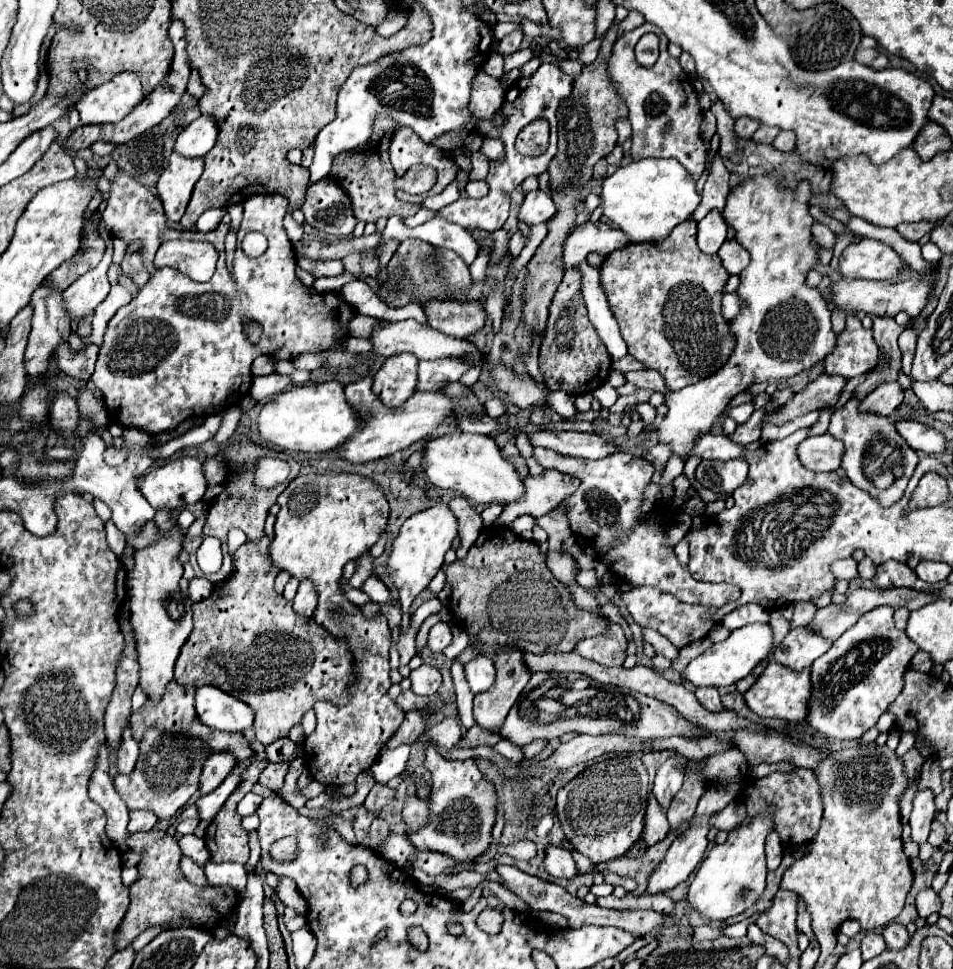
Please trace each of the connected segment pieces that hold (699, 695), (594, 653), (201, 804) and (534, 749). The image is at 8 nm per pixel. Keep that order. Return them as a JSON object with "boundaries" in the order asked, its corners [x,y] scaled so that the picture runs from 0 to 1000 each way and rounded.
{"boundaries":[[[[732,709],[728,715],[730,715],[730,721],[743,734],[758,734],[758,725],[756,725],[756,717],[753,717],[751,709]]],[[[638,643],[638,649],[634,655],[625,655],[625,657],[607,662],[602,672],[630,686],[651,688],[657,680],[657,657],[655,657],[651,645]]],[[[241,798],[233,810],[229,814],[225,814],[225,818],[218,818],[218,820],[212,820],[206,825],[206,833],[208,833],[208,839],[210,839],[210,845],[225,845],[225,841],[233,835],[233,831],[237,829],[237,825],[243,820],[243,816],[252,810],[252,800],[246,800]]],[[[563,763],[558,767],[547,770],[548,775],[550,776],[550,783],[557,783],[563,778],[566,778],[575,768],[575,765]]]]}

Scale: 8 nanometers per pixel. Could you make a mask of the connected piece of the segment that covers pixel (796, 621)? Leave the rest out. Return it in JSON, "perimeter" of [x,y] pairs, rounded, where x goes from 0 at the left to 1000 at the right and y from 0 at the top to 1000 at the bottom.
{"perimeter":[[[837,621],[832,623],[833,632],[829,640],[829,648],[846,646],[854,638],[858,627],[852,621]]]}

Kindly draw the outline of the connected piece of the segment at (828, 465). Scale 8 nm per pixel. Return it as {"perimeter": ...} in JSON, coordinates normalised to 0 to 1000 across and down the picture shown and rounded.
{"perimeter":[[[865,447],[850,451],[837,459],[837,472],[850,486],[877,486],[886,472],[884,455]]]}

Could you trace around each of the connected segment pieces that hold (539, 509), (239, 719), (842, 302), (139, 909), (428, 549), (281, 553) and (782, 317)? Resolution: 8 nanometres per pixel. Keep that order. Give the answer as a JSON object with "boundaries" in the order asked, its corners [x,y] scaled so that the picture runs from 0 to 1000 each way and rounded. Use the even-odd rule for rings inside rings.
{"boundaries":[[[[581,484],[571,486],[567,492],[554,490],[550,498],[552,498],[552,515],[548,515],[548,519],[535,519],[535,523],[529,523],[520,540],[525,542],[537,540],[544,531],[550,529],[560,534],[573,531],[583,521],[588,521],[594,513],[598,513],[609,501],[604,492]]],[[[225,707],[206,711],[206,736],[214,748],[237,756],[254,756],[267,748],[267,732]]],[[[884,288],[881,292],[875,294],[875,313],[890,323],[894,321],[909,321],[915,325],[928,325],[928,327],[938,327],[944,321],[951,321],[955,327],[961,327],[967,323],[967,319],[974,313],[978,294],[967,288],[953,288],[944,292],[932,292],[932,290],[894,290],[894,288]]],[[[172,858],[141,860],[136,862],[136,870],[141,870],[141,878],[149,878],[149,886],[145,891],[147,905],[145,909],[136,913],[136,936],[120,963],[122,979],[139,975],[139,971],[149,961],[162,955],[168,955],[174,959],[208,957],[218,963],[222,963],[227,957],[237,955],[237,948],[248,940],[248,934],[250,934],[250,920],[246,915],[201,913],[187,895],[187,889],[191,884],[187,868]]],[[[460,517],[451,525],[445,525],[432,534],[428,534],[420,546],[418,556],[411,560],[409,577],[407,577],[407,591],[416,606],[420,608],[420,622],[422,622],[422,640],[420,648],[425,650],[430,645],[430,624],[437,618],[437,614],[449,606],[449,602],[455,598],[460,587],[466,581],[466,573],[470,567],[474,567],[474,558],[481,554],[481,536],[474,529],[470,519]]],[[[329,488],[329,490],[313,490],[300,507],[292,513],[294,529],[290,534],[290,554],[283,562],[285,581],[292,587],[302,589],[311,598],[327,598],[329,606],[336,614],[334,626],[329,631],[329,641],[342,647],[353,657],[363,657],[367,670],[374,678],[371,686],[371,705],[369,705],[369,721],[361,730],[353,730],[344,723],[334,723],[329,728],[329,736],[334,742],[332,754],[319,763],[321,792],[327,798],[327,804],[344,810],[344,812],[361,812],[374,806],[376,798],[386,796],[388,789],[397,783],[403,767],[418,754],[424,736],[416,730],[416,725],[407,719],[409,709],[409,686],[407,686],[407,670],[409,670],[409,649],[403,635],[395,635],[392,639],[384,639],[374,624],[369,624],[357,610],[355,598],[359,595],[359,585],[363,579],[374,577],[384,571],[399,554],[407,540],[407,515],[403,505],[386,492],[367,490],[367,488]]],[[[800,181],[800,183],[785,183],[779,185],[772,193],[766,195],[766,201],[760,212],[760,226],[766,234],[772,236],[772,249],[785,257],[787,271],[776,282],[776,296],[774,304],[783,311],[779,323],[766,331],[766,340],[772,346],[772,360],[766,366],[764,375],[745,387],[745,391],[739,391],[737,395],[718,399],[716,404],[703,404],[697,406],[701,420],[701,428],[690,441],[690,453],[705,459],[705,467],[720,474],[720,470],[726,463],[726,455],[735,447],[743,447],[745,441],[751,437],[753,428],[762,422],[766,412],[779,404],[783,404],[789,395],[797,393],[825,393],[827,389],[850,381],[854,375],[863,373],[877,354],[877,344],[871,335],[871,319],[867,309],[858,298],[850,298],[846,294],[846,284],[854,273],[860,269],[860,255],[854,249],[852,234],[856,226],[850,222],[850,205],[852,205],[852,193],[844,185],[837,189],[837,193],[818,193],[816,181]]]]}

